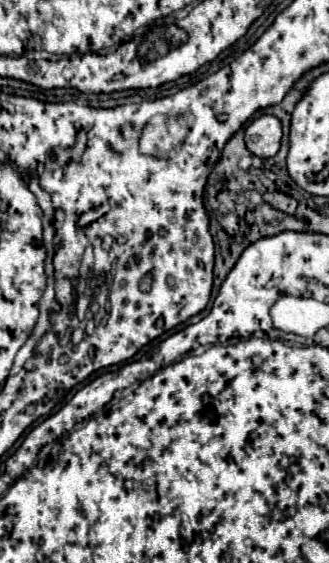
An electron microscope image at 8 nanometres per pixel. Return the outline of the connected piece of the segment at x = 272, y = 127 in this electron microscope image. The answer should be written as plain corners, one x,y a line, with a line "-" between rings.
260,115
246,127
246,147
262,159
274,157
280,149
282,123
274,115

